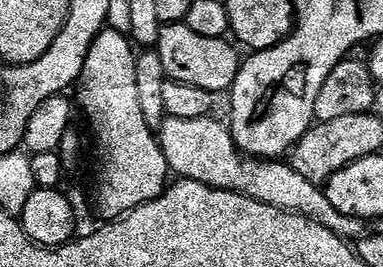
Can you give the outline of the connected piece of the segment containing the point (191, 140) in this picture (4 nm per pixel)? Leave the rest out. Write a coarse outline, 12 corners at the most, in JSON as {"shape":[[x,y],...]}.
{"shape":[[215,116],[166,117],[168,171],[300,214],[344,240],[364,233],[320,183],[237,148]]}

